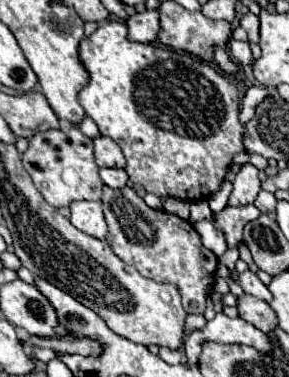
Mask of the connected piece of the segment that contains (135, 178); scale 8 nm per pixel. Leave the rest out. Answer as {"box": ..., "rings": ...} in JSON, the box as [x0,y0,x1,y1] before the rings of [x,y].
{"box":[79,21,245,201],"rings":[[[105,21],[97,31],[83,39],[79,55],[91,75],[87,87],[81,89],[79,101],[85,113],[97,123],[101,135],[111,137],[125,153],[129,179],[159,197],[177,197],[183,201],[207,199],[221,189],[229,165],[237,153],[245,153],[245,125],[239,121],[239,89],[225,77],[221,69],[195,59],[191,53],[175,51],[161,45],[141,45],[127,39],[127,25]]]}

